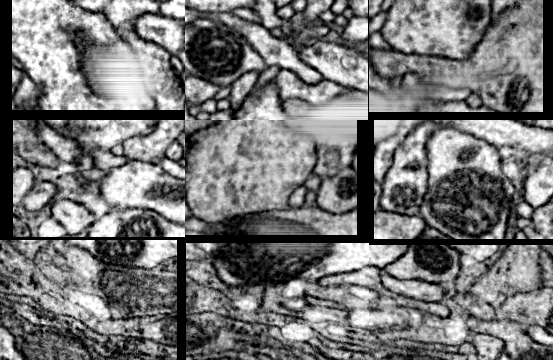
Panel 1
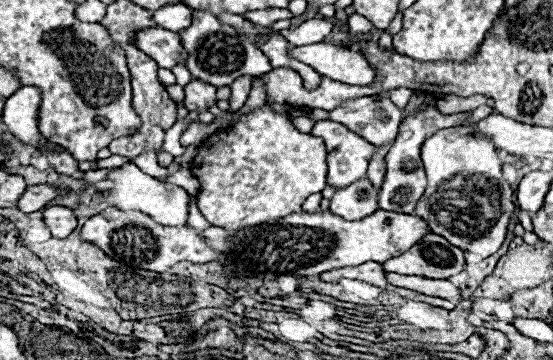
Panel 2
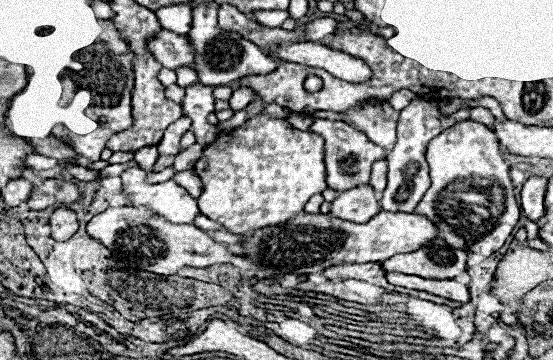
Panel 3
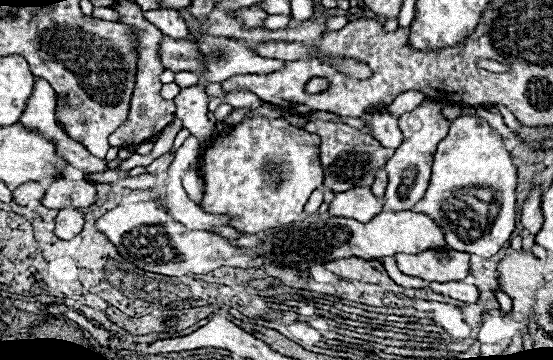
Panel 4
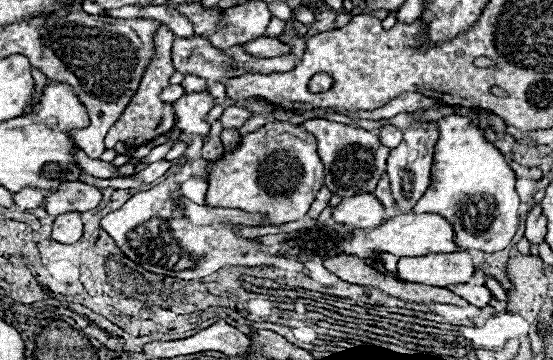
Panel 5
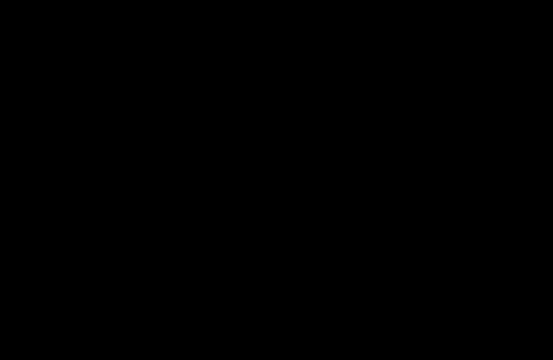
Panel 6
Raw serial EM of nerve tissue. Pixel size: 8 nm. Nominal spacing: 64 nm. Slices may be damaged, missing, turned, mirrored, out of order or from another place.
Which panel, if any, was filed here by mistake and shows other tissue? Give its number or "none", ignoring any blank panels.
none

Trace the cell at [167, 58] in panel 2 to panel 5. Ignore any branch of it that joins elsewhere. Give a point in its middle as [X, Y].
[197, 57]

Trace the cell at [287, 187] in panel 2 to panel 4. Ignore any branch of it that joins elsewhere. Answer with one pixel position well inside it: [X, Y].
[263, 174]

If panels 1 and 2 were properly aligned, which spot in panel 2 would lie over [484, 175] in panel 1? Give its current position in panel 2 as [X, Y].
[479, 176]

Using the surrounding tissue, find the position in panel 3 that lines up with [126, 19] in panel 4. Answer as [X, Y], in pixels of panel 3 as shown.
[131, 16]

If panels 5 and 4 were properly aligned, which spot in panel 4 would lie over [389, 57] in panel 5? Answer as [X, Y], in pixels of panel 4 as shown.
[392, 57]

